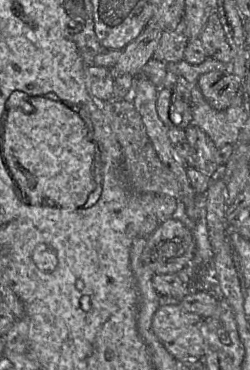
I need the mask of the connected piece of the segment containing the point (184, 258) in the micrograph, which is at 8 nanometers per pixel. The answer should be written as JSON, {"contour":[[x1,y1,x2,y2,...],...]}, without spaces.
{"contour":[[168,219,147,237,141,261,155,275,177,274,191,262,194,255,192,233,180,221]]}

